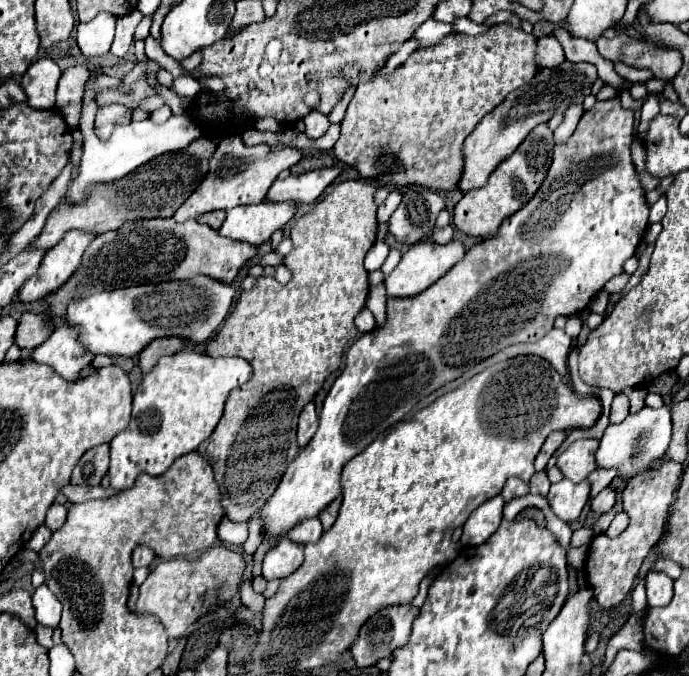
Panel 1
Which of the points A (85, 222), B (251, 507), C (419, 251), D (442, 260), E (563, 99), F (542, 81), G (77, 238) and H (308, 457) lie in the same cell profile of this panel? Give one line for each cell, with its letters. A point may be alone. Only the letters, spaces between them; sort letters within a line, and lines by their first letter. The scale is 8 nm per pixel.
A
B
C D
E F
G
H

